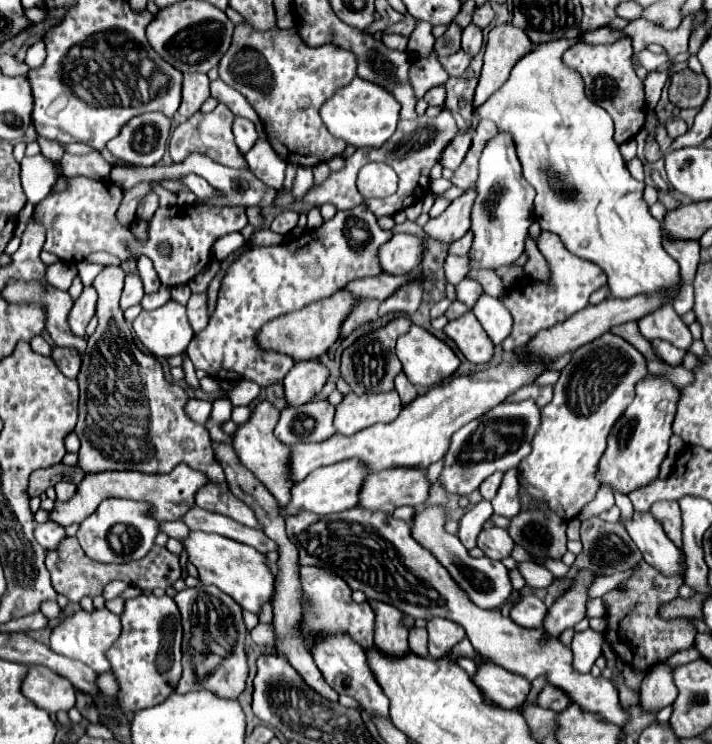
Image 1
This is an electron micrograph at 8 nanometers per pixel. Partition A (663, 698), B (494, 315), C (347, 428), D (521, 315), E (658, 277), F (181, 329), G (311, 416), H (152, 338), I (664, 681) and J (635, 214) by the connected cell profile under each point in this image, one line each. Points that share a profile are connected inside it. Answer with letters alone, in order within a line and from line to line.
A I
B
C
D
E J
F H
G

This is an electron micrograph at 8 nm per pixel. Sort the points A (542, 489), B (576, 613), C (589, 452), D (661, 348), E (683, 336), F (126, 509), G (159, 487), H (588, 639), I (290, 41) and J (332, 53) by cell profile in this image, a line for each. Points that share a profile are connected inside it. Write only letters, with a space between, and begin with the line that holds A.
A C
B
D
E
F
G
H
I J

